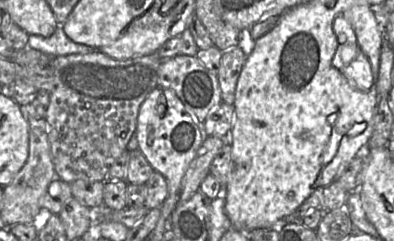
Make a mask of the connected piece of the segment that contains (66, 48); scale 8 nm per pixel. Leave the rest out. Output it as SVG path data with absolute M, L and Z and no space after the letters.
M59 25L50 37L29 35L28 45L48 55L62 56L71 54L87 54L94 48L72 41L64 32L63 25Z

